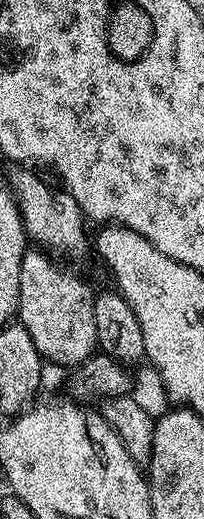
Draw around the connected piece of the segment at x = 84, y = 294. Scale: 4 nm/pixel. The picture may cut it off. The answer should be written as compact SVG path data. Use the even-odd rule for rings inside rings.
M44 251L35 252L25 252L22 271L18 275L19 324L30 331L30 339L34 339L34 347L45 362L79 367L98 349L94 327L94 289L74 270L59 265L55 256Z

